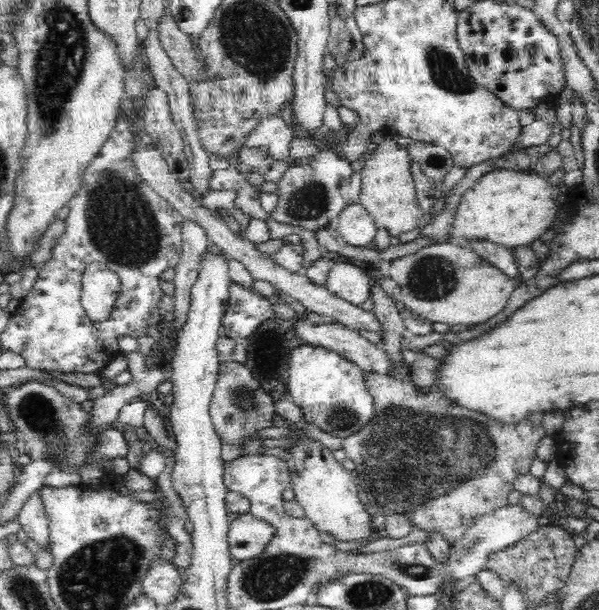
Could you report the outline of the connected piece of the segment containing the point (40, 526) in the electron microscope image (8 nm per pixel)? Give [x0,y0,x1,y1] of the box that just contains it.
[18,491,50,550]

